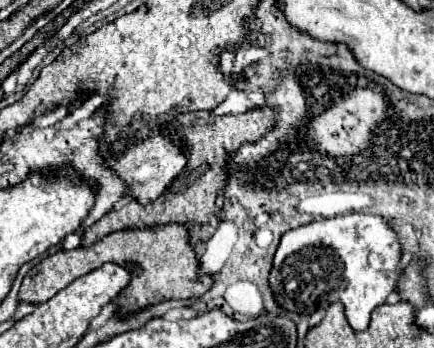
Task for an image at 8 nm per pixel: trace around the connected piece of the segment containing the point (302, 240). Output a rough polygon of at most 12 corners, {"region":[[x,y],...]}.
{"region":[[353,212],[281,236],[285,310],[339,300],[365,330],[403,276],[391,220]]}

